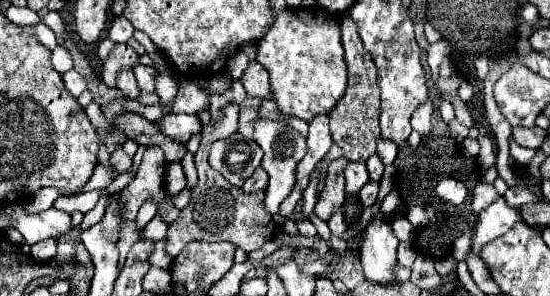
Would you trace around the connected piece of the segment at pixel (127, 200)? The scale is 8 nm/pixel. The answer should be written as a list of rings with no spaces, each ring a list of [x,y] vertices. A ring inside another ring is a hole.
[[[147,148],[137,174],[121,192],[121,218],[135,220],[137,210],[151,198],[157,204],[157,216],[165,222],[175,222],[179,210],[165,198],[165,156],[161,148]]]

